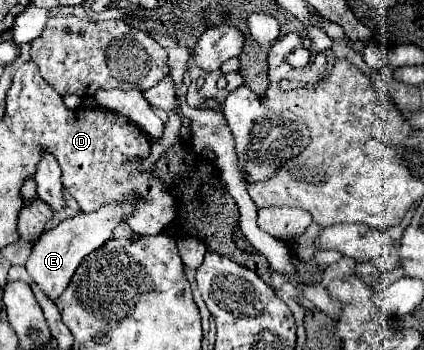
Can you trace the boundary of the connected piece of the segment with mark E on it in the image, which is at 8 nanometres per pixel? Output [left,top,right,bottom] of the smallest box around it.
[25,206,131,300]

